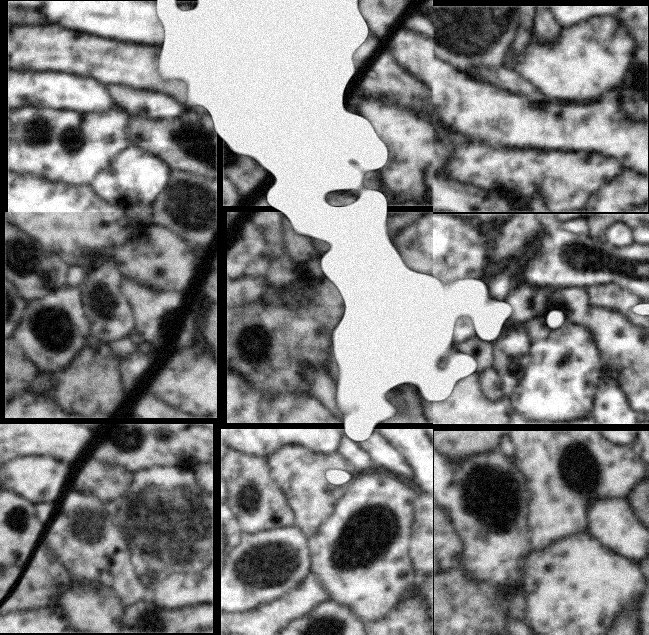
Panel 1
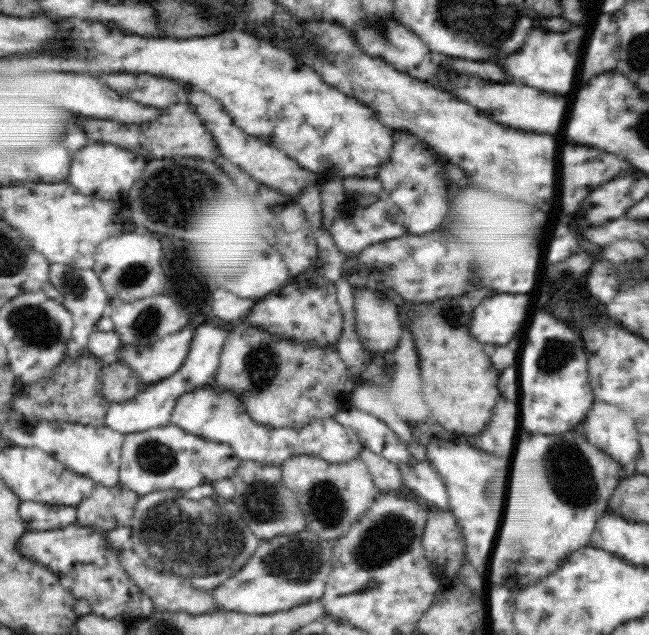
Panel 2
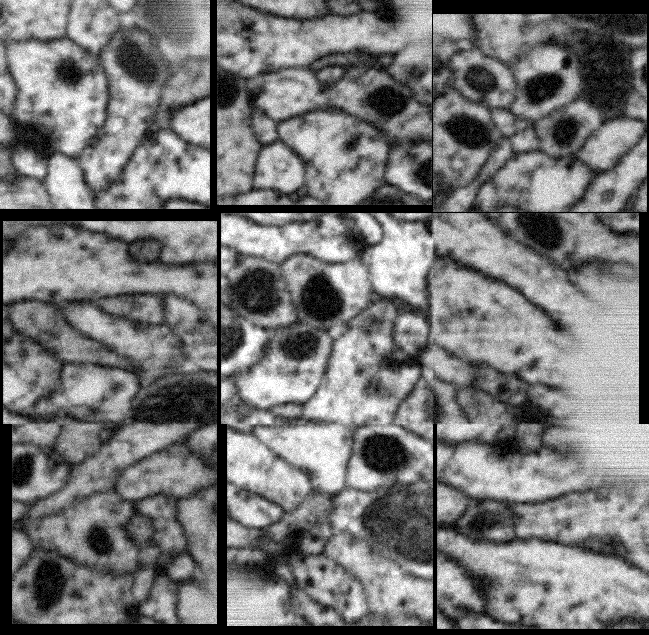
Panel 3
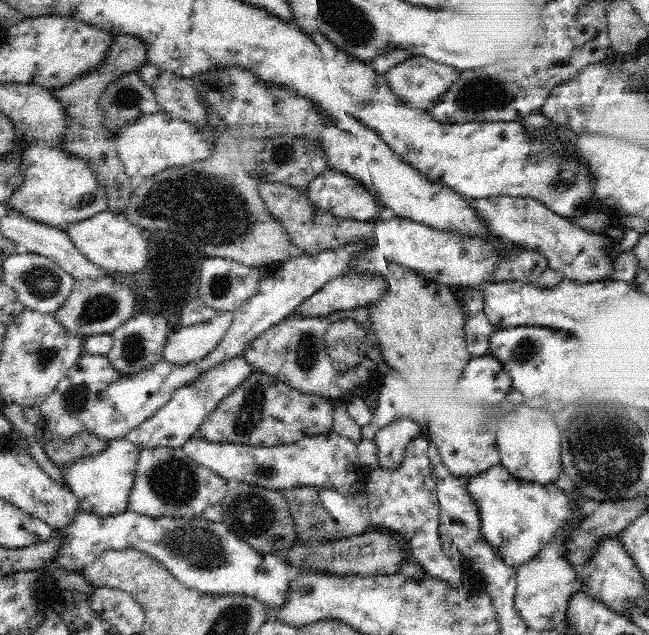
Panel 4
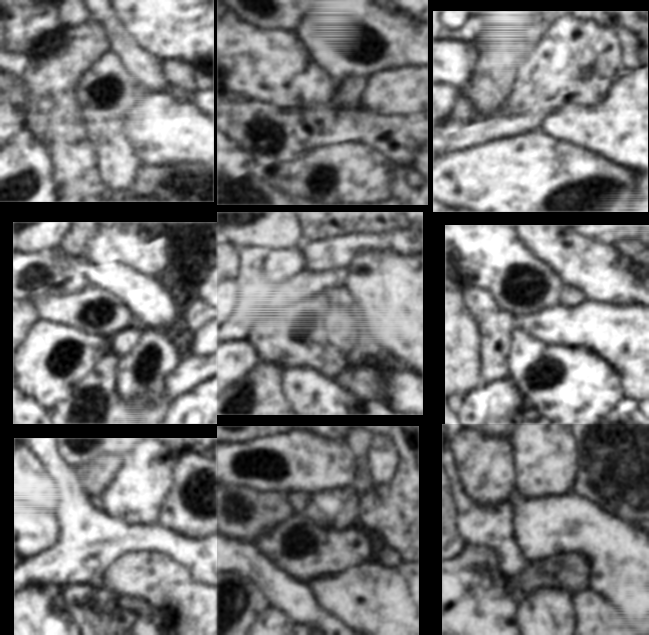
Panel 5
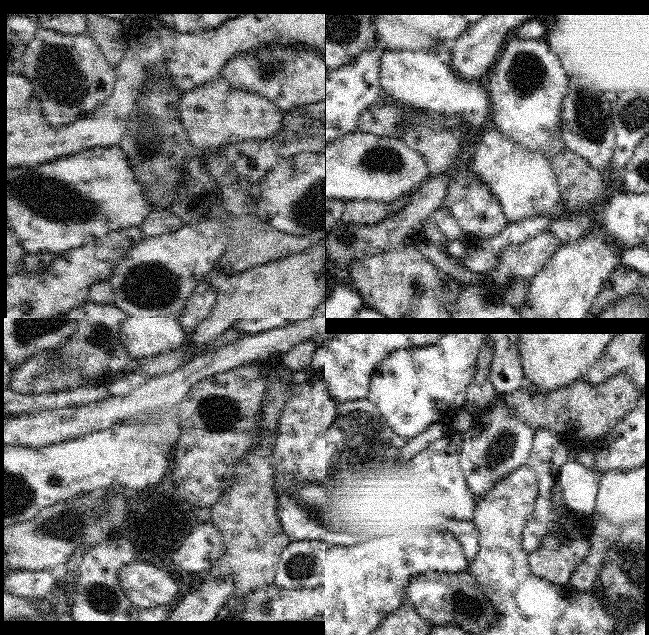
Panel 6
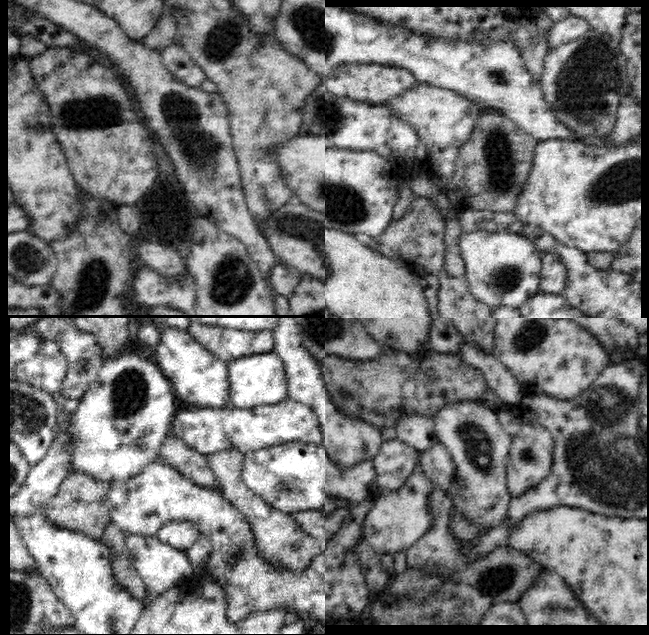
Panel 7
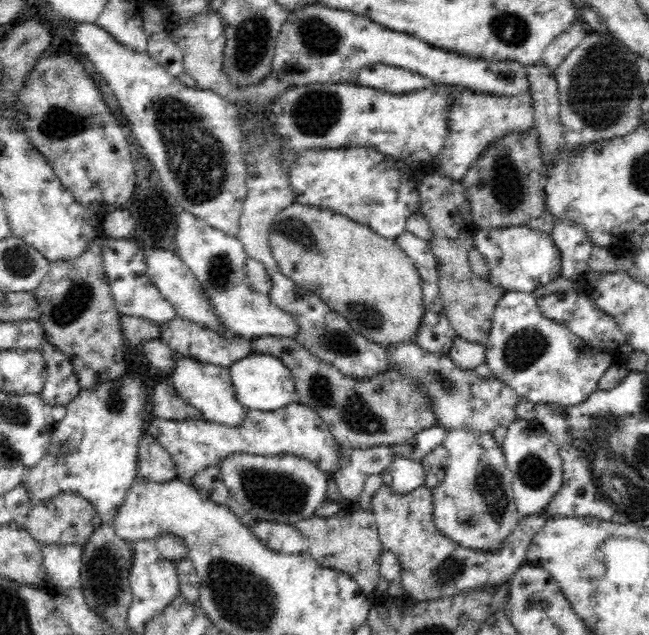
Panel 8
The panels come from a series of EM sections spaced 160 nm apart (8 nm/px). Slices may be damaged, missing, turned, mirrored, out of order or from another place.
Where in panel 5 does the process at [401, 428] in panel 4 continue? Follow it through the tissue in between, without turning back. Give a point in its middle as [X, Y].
[384, 458]

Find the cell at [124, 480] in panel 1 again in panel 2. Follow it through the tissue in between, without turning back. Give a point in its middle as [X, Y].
[106, 510]

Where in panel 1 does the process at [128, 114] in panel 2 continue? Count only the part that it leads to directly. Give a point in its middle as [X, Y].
[61, 91]

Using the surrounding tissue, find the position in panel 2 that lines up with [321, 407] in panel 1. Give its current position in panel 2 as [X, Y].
[328, 415]

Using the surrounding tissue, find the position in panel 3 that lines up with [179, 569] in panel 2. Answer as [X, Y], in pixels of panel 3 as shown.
[398, 559]

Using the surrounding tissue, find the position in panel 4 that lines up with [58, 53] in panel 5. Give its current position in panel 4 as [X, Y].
[71, 69]

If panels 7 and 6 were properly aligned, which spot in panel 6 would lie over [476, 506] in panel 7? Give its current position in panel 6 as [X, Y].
[490, 533]

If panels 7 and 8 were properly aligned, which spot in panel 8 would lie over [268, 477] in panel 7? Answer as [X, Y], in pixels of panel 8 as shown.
[258, 479]

